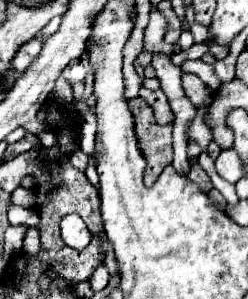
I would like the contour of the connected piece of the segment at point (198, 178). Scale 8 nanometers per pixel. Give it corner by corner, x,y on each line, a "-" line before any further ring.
198,160
190,162
190,174
188,174
188,178
190,178
194,184
198,184
198,186
202,188
202,192
210,192
210,190
212,190
210,176
208,176
206,170
198,164

